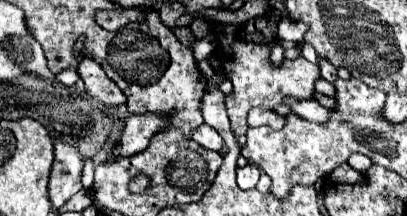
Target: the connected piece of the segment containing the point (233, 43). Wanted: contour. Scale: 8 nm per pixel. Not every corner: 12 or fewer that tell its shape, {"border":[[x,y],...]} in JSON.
{"border":[[215,26],[225,96],[239,148],[247,112],[275,110],[285,98],[313,100],[319,66],[283,60],[269,46],[241,42],[235,26]]}

